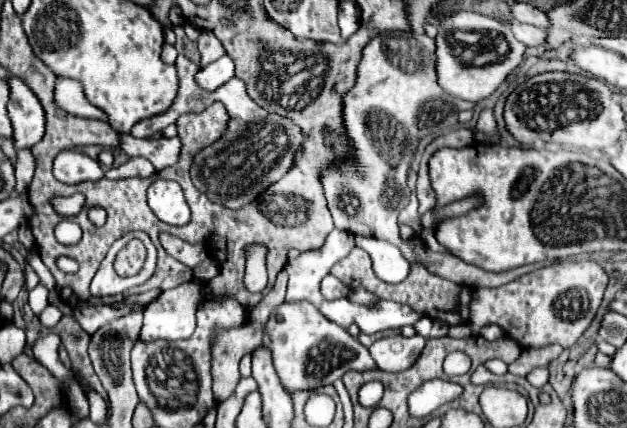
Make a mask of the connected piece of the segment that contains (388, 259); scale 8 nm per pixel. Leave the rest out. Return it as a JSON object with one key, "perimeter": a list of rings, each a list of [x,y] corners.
{"perimeter":[[[356,235],[356,245],[366,245],[366,251],[370,253],[372,261],[374,261],[374,273],[386,281],[386,283],[398,283],[402,279],[406,279],[408,275],[408,261],[404,259],[404,255],[398,251],[398,247],[394,247],[392,243],[386,241],[378,241],[376,237],[364,237],[364,235]]]}

